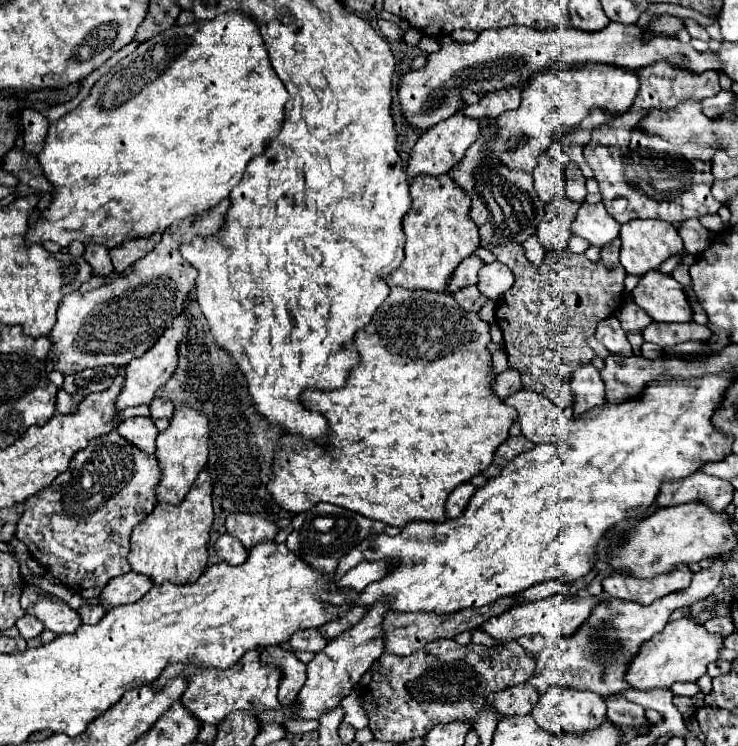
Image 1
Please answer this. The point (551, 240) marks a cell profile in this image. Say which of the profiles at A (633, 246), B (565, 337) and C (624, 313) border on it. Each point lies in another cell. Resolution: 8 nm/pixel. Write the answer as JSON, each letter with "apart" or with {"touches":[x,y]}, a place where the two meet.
{"A":"apart","B":{"touches":[556,251]},"C":"apart"}

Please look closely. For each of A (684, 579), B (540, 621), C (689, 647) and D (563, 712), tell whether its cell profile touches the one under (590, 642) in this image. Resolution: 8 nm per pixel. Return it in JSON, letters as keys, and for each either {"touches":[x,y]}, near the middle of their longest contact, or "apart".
{"A":{"touches":[652,601]},"B":{"touches":[584,621]},"C":{"touches":[638,653]},"D":{"touches":[575,689]}}

